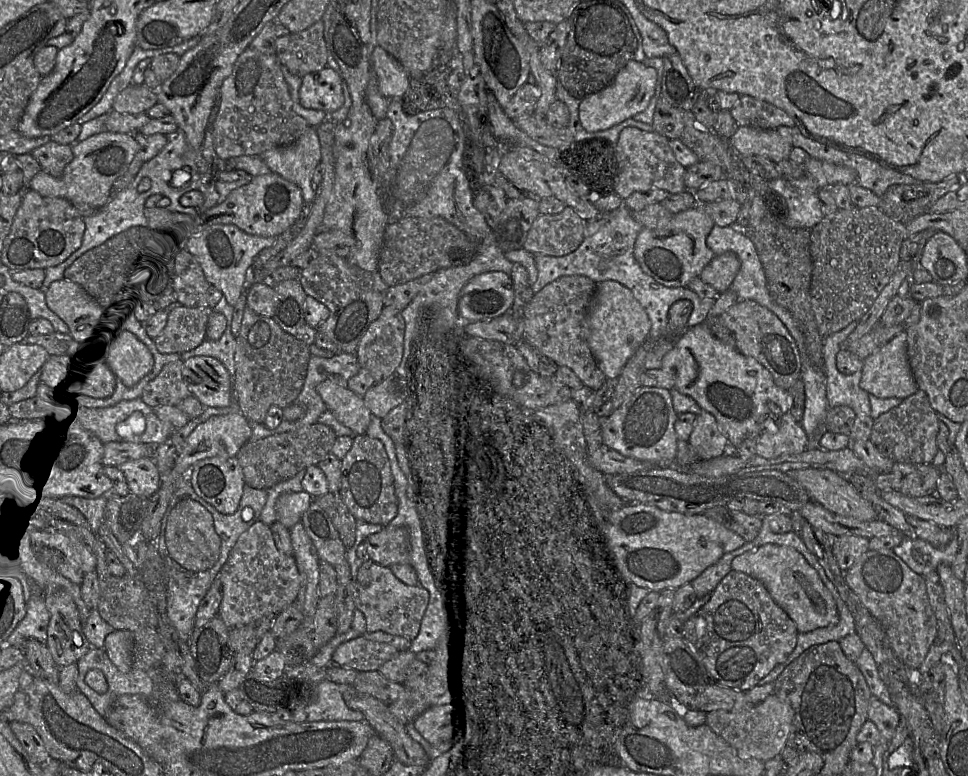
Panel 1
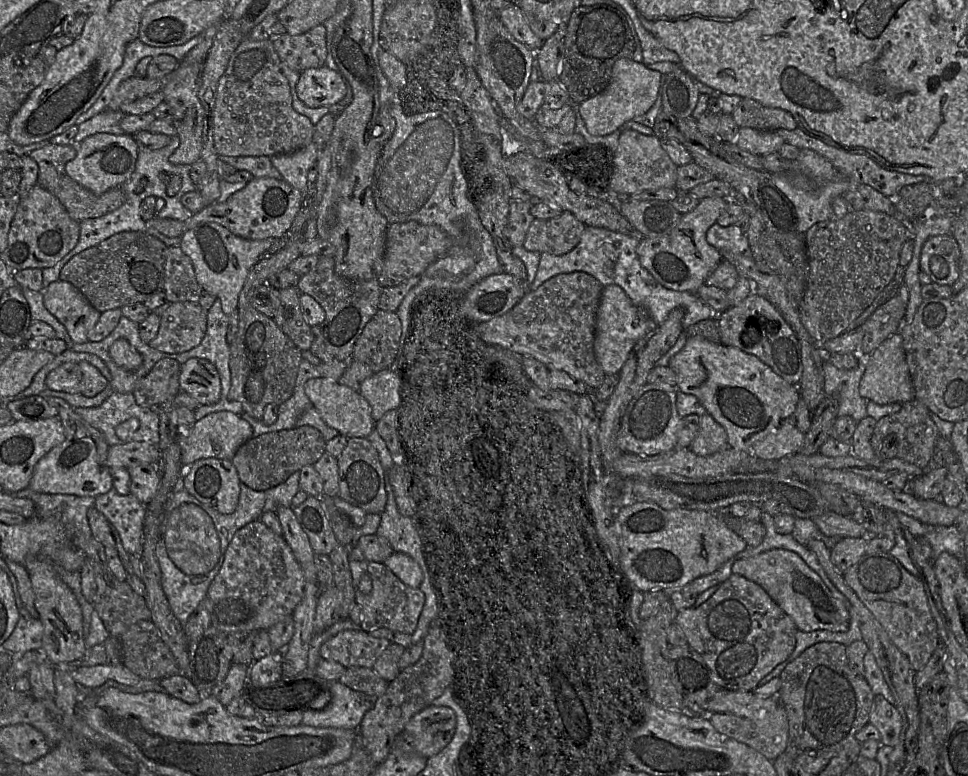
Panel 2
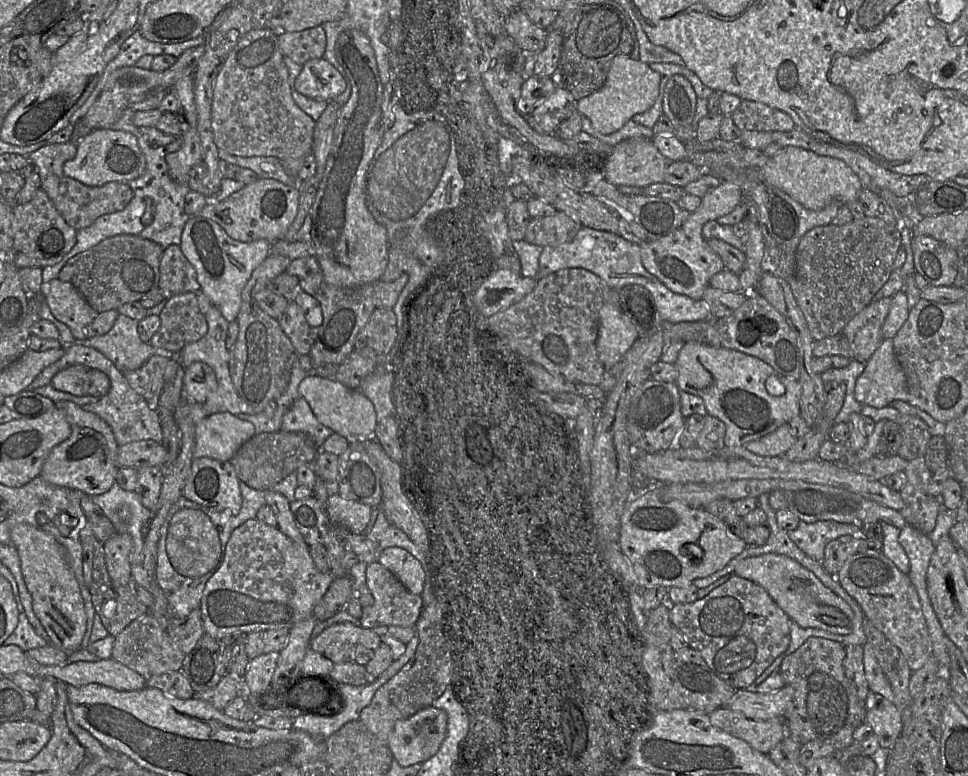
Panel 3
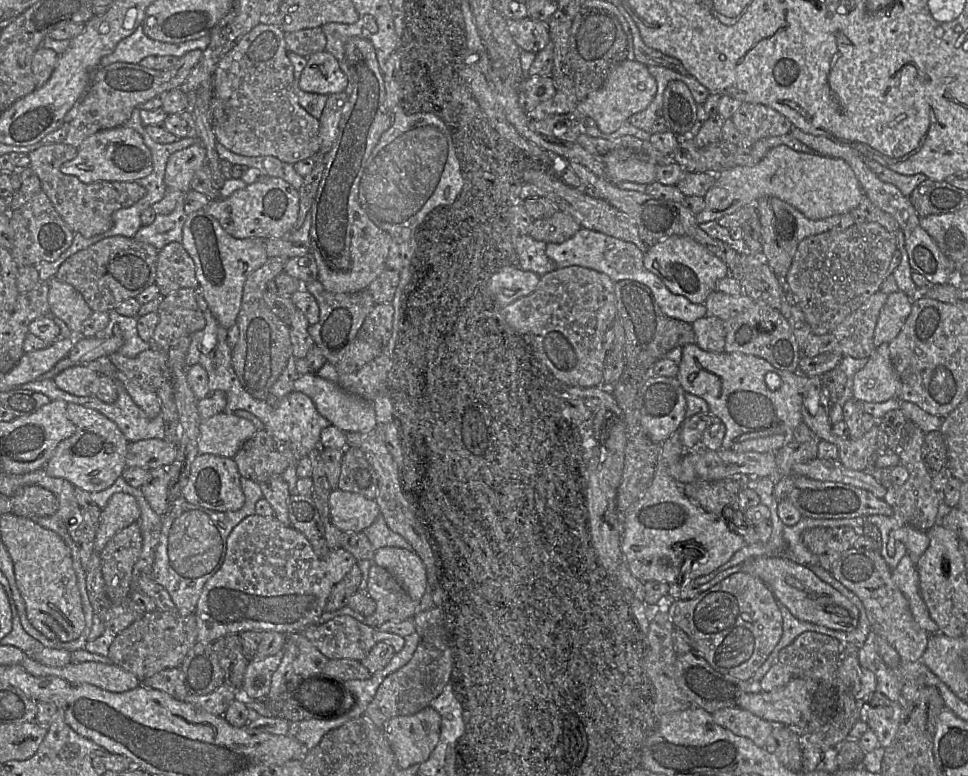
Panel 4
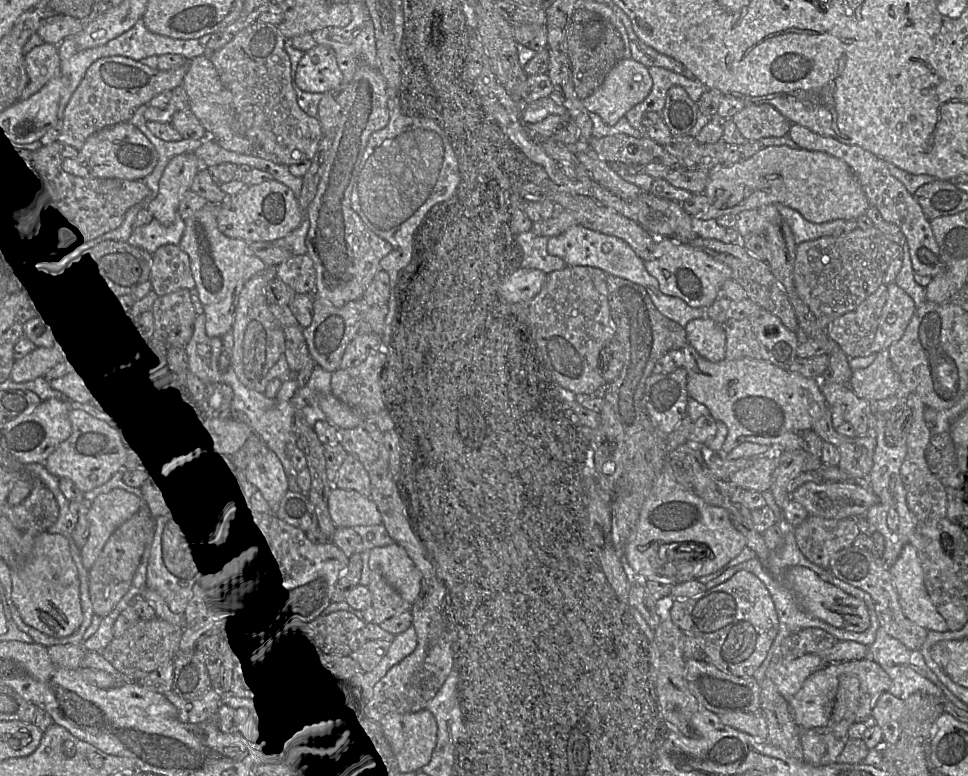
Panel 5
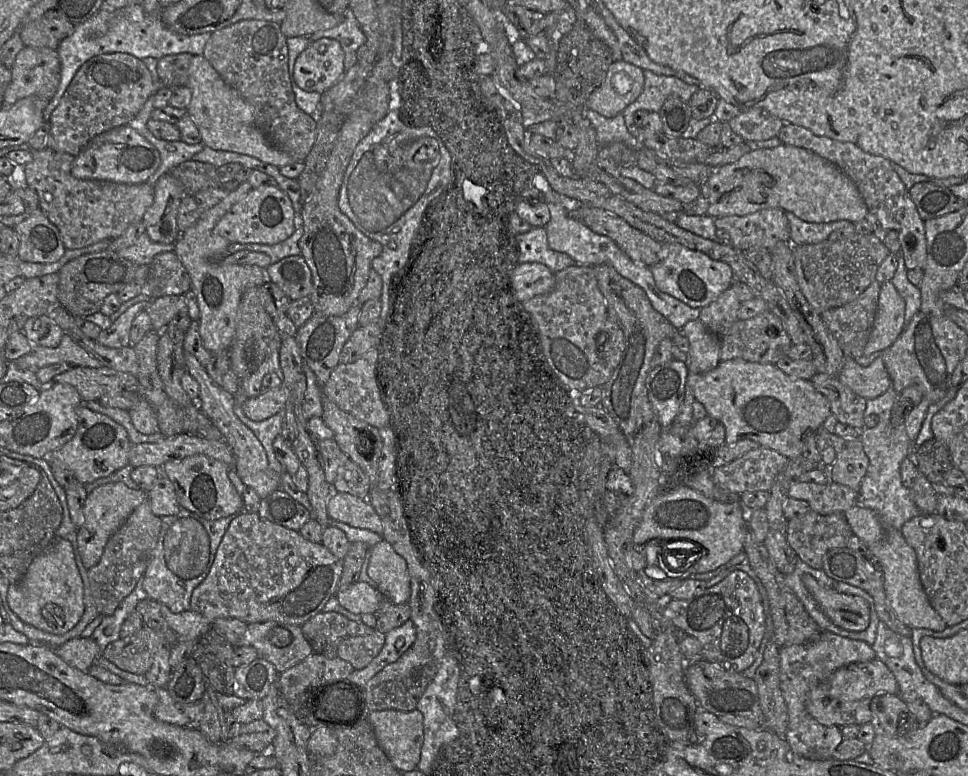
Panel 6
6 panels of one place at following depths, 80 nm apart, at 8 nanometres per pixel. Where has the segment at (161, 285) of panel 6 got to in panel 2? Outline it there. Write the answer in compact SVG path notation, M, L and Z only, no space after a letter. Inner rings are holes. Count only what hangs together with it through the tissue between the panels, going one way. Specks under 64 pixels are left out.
M180 246L166 250L164 294L168 303L198 302L203 288L198 283L191 259Z

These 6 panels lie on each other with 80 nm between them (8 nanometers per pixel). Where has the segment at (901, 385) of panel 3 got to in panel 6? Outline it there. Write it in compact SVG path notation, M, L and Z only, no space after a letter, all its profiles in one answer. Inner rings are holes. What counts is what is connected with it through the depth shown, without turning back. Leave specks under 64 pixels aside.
M844 355L838 377L854 393L867 400L880 396L893 385L882 356L868 366L861 366L854 358Z

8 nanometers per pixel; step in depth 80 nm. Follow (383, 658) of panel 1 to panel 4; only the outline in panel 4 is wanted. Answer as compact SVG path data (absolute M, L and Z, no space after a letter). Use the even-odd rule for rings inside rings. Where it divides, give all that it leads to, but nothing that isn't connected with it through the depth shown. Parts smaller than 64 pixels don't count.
M348 615L306 627L303 635L328 660L363 660L376 644L374 629Z

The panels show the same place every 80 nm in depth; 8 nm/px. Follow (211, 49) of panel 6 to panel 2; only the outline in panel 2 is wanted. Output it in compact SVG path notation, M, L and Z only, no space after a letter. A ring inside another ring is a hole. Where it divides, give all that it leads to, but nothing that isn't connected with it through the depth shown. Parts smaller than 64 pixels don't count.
M246 37L234 51L219 79L211 116L212 137L218 155L271 157L292 153L312 142L314 125L309 118L293 109L289 82L281 71L280 63L273 38L255 41Z

